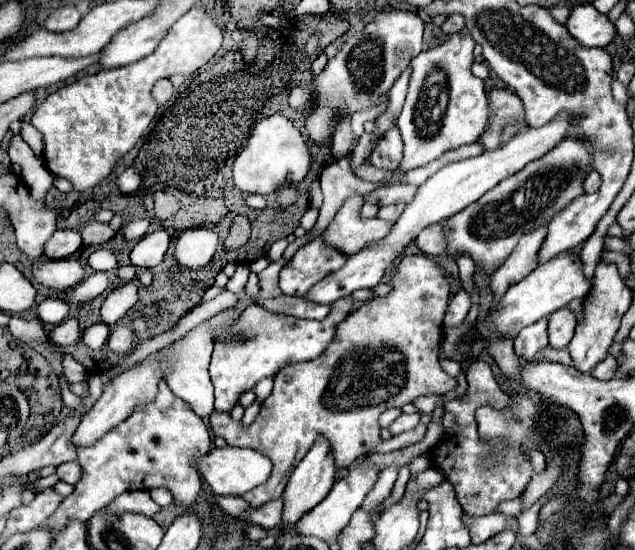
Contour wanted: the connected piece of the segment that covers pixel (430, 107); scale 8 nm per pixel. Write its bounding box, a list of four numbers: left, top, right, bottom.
[398,28,492,171]

